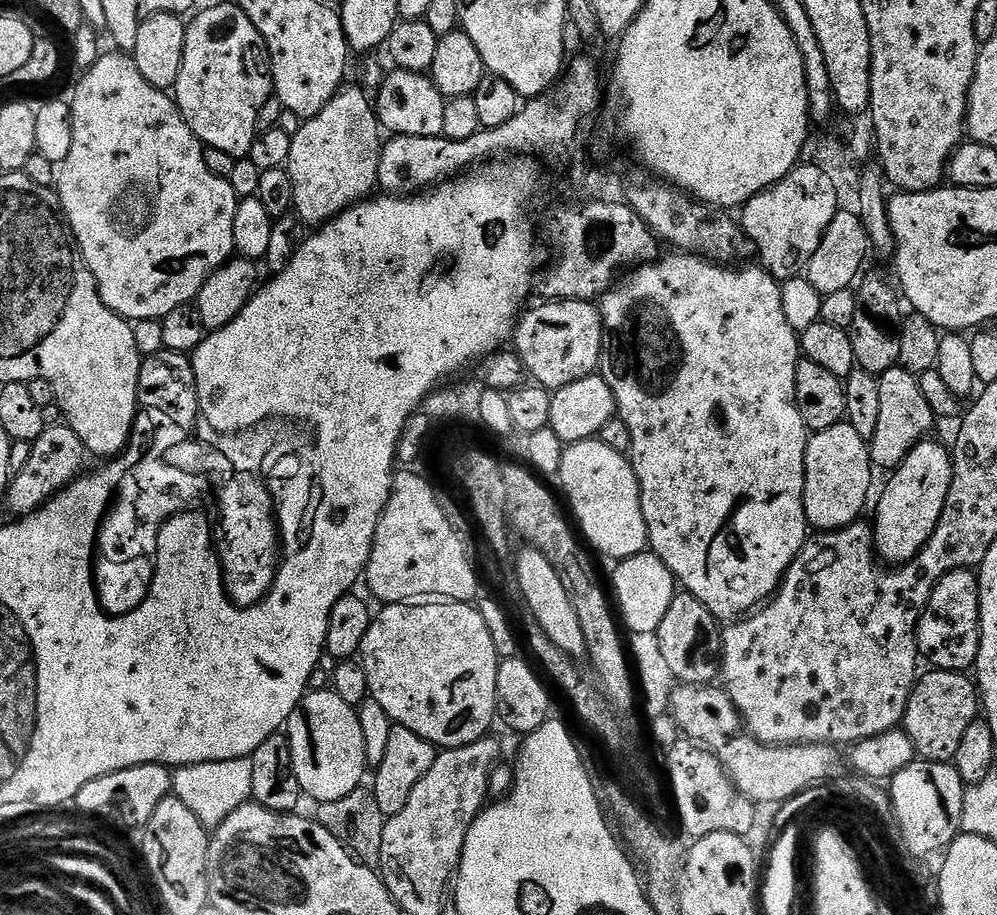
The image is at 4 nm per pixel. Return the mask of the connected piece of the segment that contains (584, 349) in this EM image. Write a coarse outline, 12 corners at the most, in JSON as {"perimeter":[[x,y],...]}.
{"perimeter":[[540,302],[515,325],[525,373],[555,390],[597,375],[595,311]]}

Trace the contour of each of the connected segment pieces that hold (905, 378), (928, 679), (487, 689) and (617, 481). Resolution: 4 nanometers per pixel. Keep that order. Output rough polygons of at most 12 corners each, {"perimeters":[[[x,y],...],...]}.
{"perimeters":[[[913,373],[878,380],[870,441],[877,469],[895,469],[934,417]],[[928,670],[902,724],[917,745],[954,750],[977,718],[965,673]],[[389,604],[371,699],[439,749],[485,739],[498,657],[479,607]],[[593,438],[567,445],[563,499],[593,553],[649,547],[641,477]]]}

